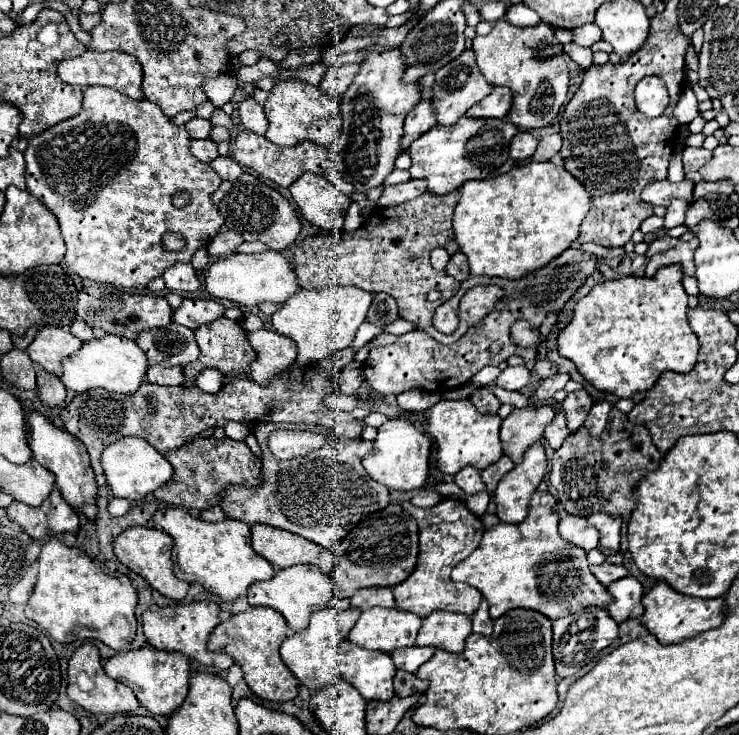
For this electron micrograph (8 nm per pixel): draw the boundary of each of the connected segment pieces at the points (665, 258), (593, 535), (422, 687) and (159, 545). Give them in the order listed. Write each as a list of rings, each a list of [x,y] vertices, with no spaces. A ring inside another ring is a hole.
[[[693,238],[689,242],[679,242],[675,248],[661,252],[659,256],[651,256],[651,260],[645,266],[645,276],[653,276],[661,266],[667,264],[681,264],[685,276],[695,274],[695,264],[693,264],[693,252],[699,246],[699,240]]]
[[[563,514],[559,520],[559,534],[563,540],[583,548],[585,552],[599,546],[599,532],[593,526],[589,526],[581,516]]]
[[[397,670],[393,684],[395,684],[395,694],[401,696],[401,698],[405,698],[405,696],[409,696],[413,692],[425,692],[427,686],[429,686],[427,680],[421,680],[415,674],[403,672],[403,670]]]
[[[133,526],[133,528],[123,530],[115,538],[113,552],[119,558],[119,562],[123,562],[127,568],[141,574],[151,584],[153,590],[159,590],[163,596],[167,596],[171,600],[183,600],[187,590],[189,590],[189,584],[175,576],[173,560],[171,560],[171,548],[173,548],[173,540],[171,540],[171,536],[167,536],[167,532],[163,532],[159,528]]]

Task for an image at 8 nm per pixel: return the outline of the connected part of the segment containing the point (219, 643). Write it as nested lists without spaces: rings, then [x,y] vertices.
[[[249,606],[245,612],[235,614],[229,620],[221,622],[211,632],[207,648],[213,652],[225,652],[233,656],[233,660],[239,662],[243,668],[243,678],[247,686],[259,698],[273,702],[287,702],[297,696],[299,682],[279,656],[279,644],[283,642],[285,636],[287,636],[287,620],[283,620],[279,612],[275,612],[273,608]]]

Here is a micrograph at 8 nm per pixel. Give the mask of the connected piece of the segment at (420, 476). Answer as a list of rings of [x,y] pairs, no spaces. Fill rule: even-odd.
[[[387,420],[375,438],[373,450],[363,458],[367,474],[391,490],[419,490],[429,478],[431,440],[421,434],[409,420]]]

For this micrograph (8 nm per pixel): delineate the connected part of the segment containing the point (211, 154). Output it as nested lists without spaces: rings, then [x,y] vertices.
[[[191,140],[191,154],[201,160],[201,162],[211,162],[213,158],[217,158],[217,144],[213,140]]]

